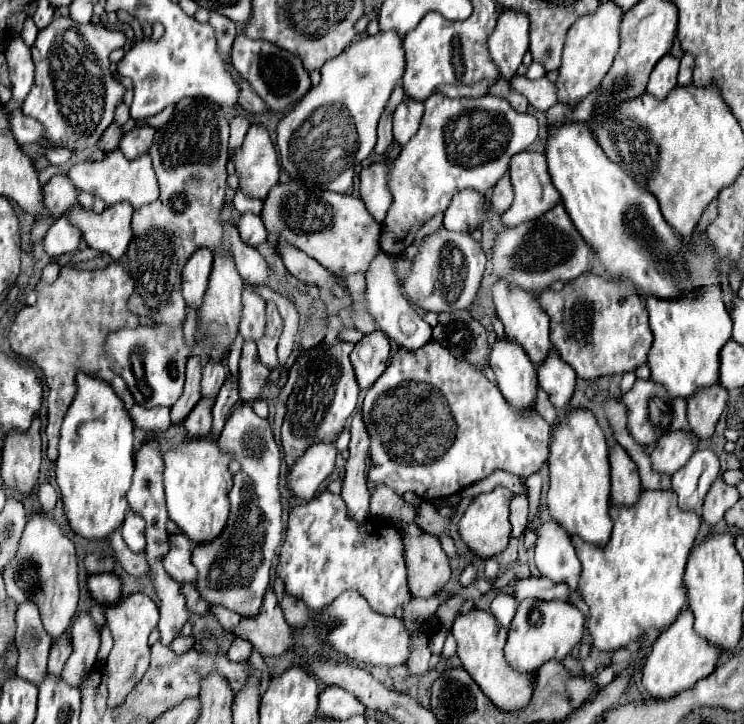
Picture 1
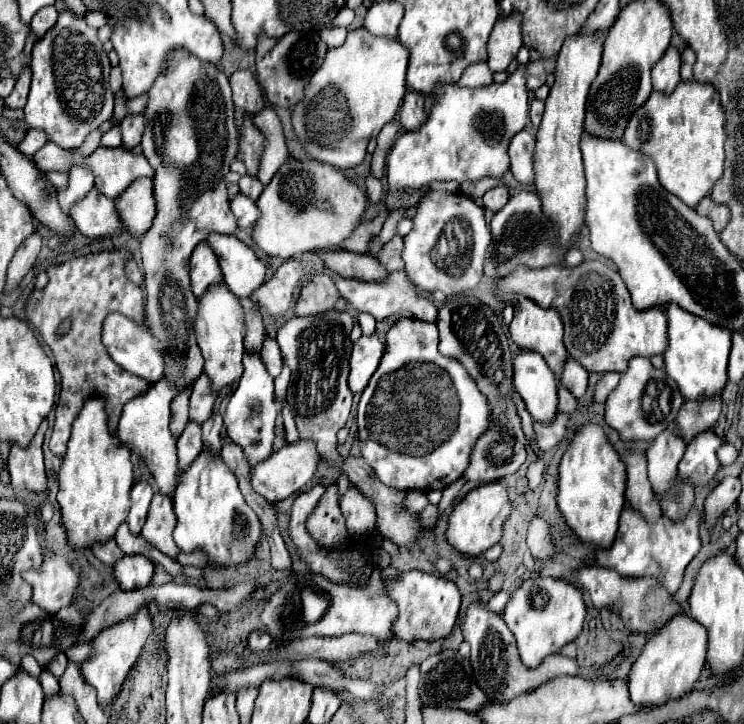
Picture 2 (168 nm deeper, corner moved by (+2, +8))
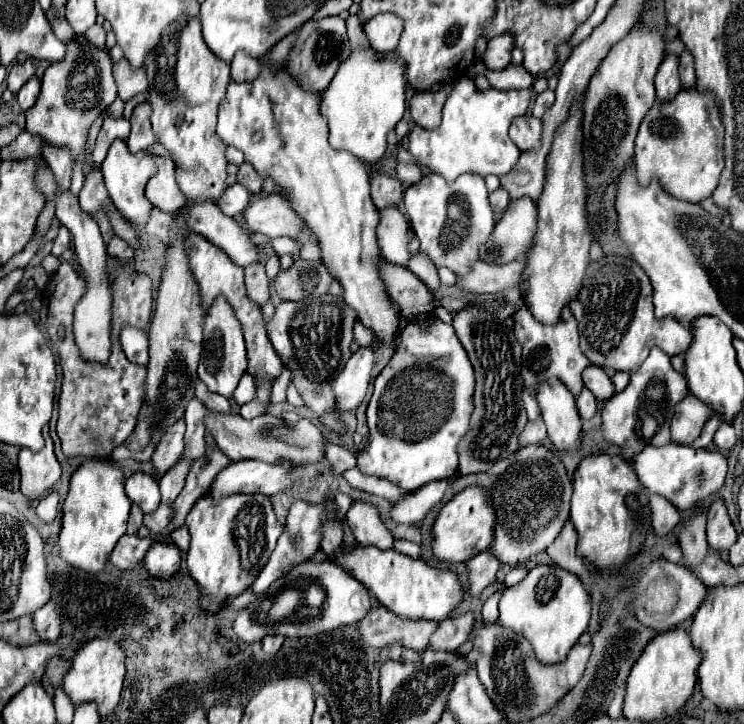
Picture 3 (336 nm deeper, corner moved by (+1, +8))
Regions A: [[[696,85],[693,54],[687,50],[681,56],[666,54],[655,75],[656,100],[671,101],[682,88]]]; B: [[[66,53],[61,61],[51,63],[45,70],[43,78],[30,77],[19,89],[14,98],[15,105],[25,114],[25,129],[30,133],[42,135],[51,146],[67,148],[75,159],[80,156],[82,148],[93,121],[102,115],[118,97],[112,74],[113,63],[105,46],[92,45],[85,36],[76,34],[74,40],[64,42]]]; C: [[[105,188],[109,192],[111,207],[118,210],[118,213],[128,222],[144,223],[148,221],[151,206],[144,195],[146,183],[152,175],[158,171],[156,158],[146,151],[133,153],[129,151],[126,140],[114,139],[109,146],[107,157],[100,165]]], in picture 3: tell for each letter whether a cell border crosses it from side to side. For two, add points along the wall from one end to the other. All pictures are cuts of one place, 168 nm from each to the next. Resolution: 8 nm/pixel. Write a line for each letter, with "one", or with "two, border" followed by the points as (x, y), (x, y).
A: two, border (680, 56), (678, 71), (682, 87)
B: two, border (40, 79), (40, 89), (36, 100), (29, 108), (23, 111)
C: one

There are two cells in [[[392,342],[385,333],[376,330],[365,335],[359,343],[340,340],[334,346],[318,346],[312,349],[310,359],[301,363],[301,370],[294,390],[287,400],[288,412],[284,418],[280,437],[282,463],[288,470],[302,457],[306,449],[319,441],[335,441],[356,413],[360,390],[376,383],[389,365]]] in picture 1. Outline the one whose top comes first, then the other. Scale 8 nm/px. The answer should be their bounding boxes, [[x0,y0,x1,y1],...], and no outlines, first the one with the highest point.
[[350,330,392,390],[280,340,360,470]]

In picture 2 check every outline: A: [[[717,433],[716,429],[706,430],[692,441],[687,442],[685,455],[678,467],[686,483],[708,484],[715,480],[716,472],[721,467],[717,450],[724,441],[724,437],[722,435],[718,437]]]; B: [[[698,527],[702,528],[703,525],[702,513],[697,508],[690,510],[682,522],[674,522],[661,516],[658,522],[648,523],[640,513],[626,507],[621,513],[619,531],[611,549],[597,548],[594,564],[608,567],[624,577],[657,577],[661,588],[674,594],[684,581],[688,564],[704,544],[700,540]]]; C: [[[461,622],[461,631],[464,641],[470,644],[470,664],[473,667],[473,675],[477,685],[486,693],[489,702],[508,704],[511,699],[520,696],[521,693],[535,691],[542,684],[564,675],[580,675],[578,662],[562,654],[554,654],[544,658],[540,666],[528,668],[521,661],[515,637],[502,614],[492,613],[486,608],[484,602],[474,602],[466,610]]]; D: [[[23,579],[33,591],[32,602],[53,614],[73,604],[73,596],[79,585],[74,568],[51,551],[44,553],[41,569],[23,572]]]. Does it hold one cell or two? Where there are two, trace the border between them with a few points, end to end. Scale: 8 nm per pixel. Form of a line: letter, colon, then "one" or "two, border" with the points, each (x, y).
A: one
B: one
C: one
D: one

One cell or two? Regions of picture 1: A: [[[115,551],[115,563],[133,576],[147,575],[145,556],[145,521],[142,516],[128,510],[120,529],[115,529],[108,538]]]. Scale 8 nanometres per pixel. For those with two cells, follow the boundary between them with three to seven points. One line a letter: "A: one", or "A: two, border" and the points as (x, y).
A: two, border (120, 529), (121, 539), (127, 546), (135, 552), (144, 552)

